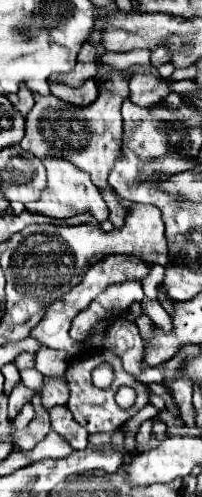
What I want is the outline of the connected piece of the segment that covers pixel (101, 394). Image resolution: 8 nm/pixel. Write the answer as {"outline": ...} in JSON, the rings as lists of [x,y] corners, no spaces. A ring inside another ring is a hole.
{"outline":[[[96,350],[92,354],[80,354],[76,358],[72,358],[68,362],[68,368],[66,368],[66,384],[68,384],[68,390],[70,390],[70,398],[68,398],[68,410],[72,412],[74,420],[84,426],[88,430],[88,434],[96,434],[96,432],[112,432],[112,430],[118,430],[126,420],[130,420],[138,410],[142,410],[146,404],[148,404],[148,390],[142,382],[134,380],[128,372],[124,372],[122,368],[122,362],[120,358],[112,352],[112,350]],[[100,362],[108,362],[112,364],[114,368],[114,382],[108,390],[102,390],[102,388],[96,388],[92,384],[92,370],[100,364]],[[120,386],[130,386],[136,390],[138,398],[136,398],[136,404],[130,408],[130,410],[120,410],[118,404],[114,402],[114,394]]]}

